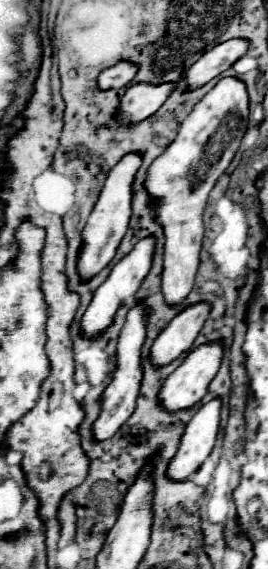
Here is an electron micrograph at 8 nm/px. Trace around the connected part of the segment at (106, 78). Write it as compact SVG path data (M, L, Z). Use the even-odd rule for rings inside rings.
M116 64L114 68L106 68L98 74L98 90L112 90L124 88L138 70L134 64Z

